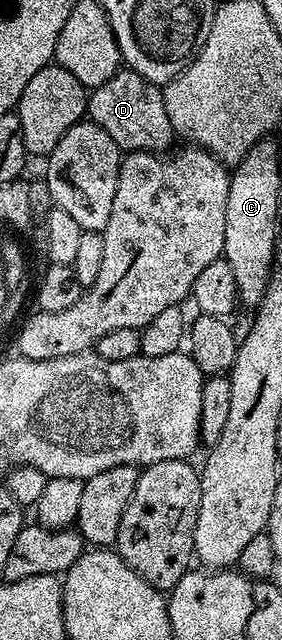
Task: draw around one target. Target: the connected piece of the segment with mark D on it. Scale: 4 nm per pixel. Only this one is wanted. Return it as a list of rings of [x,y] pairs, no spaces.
[[[129,67],[112,75],[108,83],[92,90],[88,97],[88,117],[95,125],[108,131],[122,151],[161,154],[169,150],[169,145],[176,140],[168,111],[164,107],[162,89]]]

